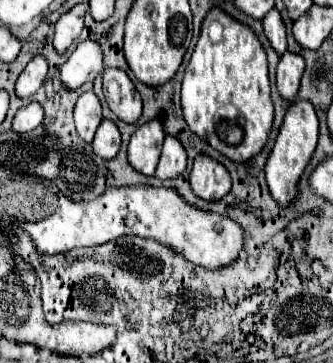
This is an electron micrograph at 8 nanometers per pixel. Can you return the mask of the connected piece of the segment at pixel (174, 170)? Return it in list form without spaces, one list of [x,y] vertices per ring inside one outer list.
[[[167,135],[165,143],[163,143],[163,153],[161,153],[155,177],[159,177],[161,181],[177,177],[185,171],[185,165],[187,165],[187,155],[185,155],[185,149],[183,149],[181,141],[173,135]]]

